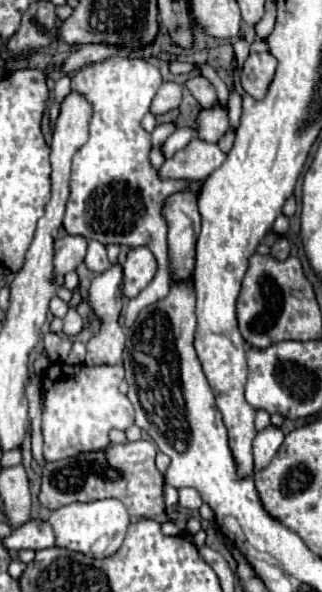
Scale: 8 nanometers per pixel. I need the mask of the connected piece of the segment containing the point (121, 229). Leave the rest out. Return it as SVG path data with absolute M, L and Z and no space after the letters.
M111 56L101 62L93 62L77 72L71 74L71 90L79 92L91 106L93 106L93 116L89 122L89 138L87 142L75 152L73 156L73 170L71 170L71 196L67 202L67 212L63 220L63 228L69 234L83 236L87 240L99 240L101 244L127 244L129 248L137 246L149 246L153 250L159 272L153 278L153 282L141 290L133 300L129 300L127 314L125 314L125 324L131 328L133 322L137 320L139 312L155 304L157 300L163 300L169 294L169 276L167 276L167 222L163 220L161 208L163 202L169 194L175 194L177 190L185 188L185 180L161 180L157 170L149 164L149 152L151 152L151 142L149 142L149 132L141 128L143 116L149 112L151 100L157 94L161 86L161 72L149 64L147 60L141 58L129 58L129 56Z

